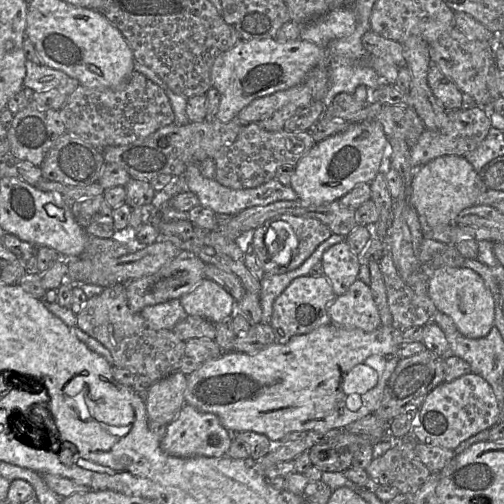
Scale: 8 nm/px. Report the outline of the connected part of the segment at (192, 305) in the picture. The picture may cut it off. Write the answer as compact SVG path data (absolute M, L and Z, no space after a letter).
M207 278L180 300L188 315L203 317L213 323L233 316L236 311L236 302L232 295L217 282Z

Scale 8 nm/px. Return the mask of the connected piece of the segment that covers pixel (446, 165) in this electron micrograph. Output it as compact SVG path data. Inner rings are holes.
M445 155L437 157L425 165L415 169L415 174L409 186L405 186L404 181L395 168L390 166L386 174L386 180L391 197L394 200L405 200L412 205L417 211L421 225L424 229L424 238L426 228L435 228L437 226L445 226L453 224L457 215L465 208L471 207L476 204L478 197L477 186L478 172L467 161L464 156Z

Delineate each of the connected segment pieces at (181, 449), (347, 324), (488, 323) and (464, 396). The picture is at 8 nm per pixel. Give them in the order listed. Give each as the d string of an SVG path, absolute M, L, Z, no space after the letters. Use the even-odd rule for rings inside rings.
M186 403L178 416L168 424L160 446L164 453L177 458L220 458L228 456L232 440L233 434L223 427L215 414L202 412Z
M357 279L349 290L328 307L331 323L347 329L369 333L379 328L381 319L369 285Z
M440 267L431 272L428 295L436 308L449 316L467 338L485 337L494 326L495 301L481 276L465 267Z
M470 373L441 383L427 395L414 420L410 436L425 445L454 450L460 443L490 429L499 420L500 409L491 386L480 375Z

